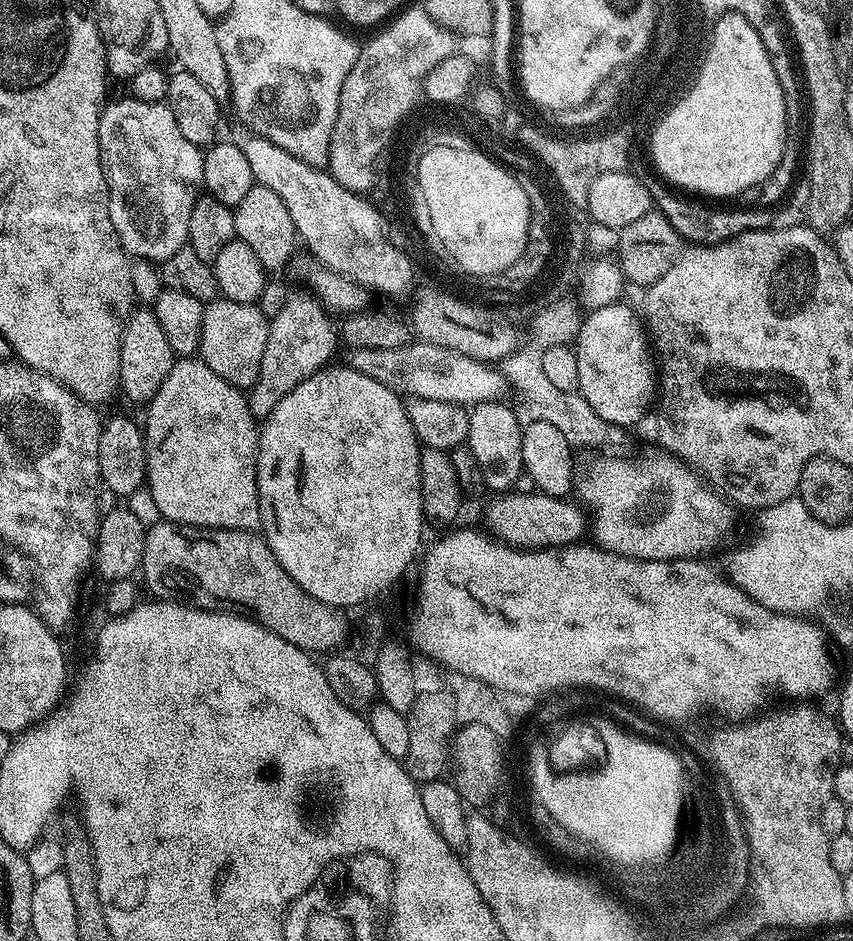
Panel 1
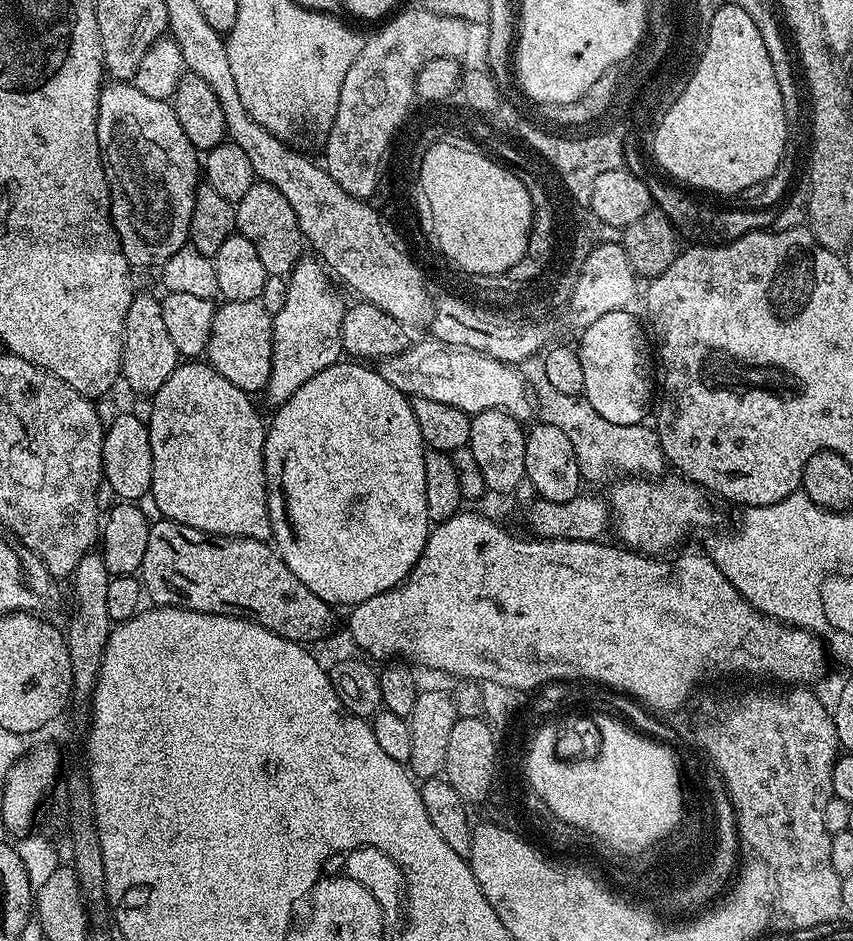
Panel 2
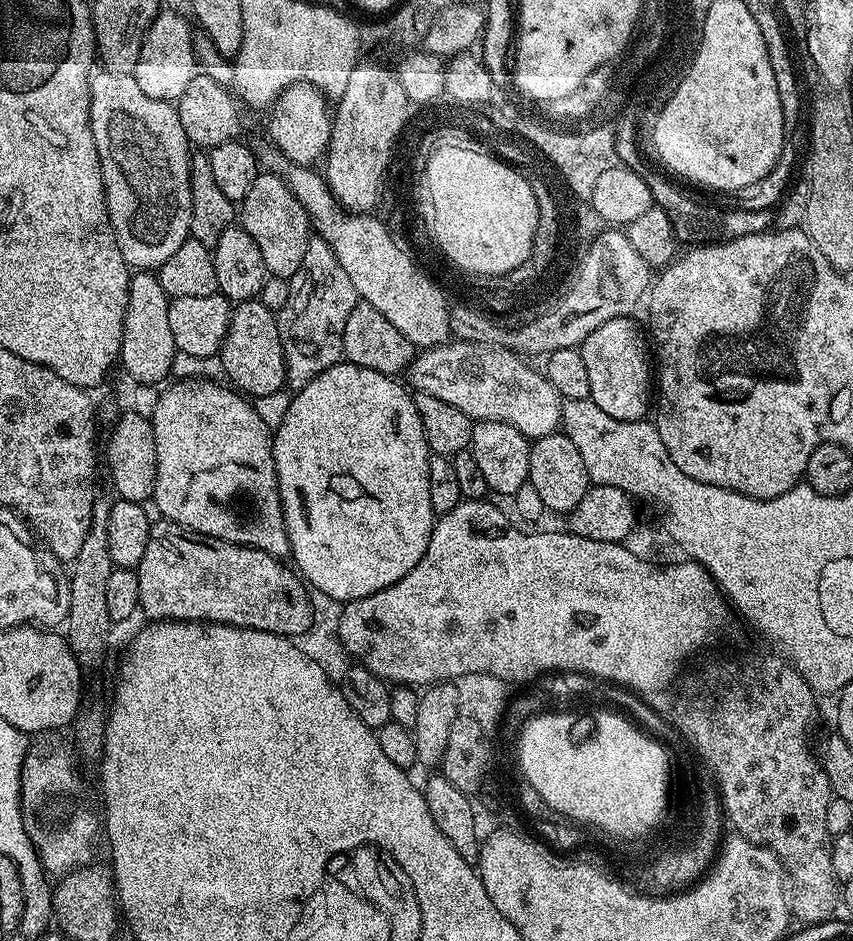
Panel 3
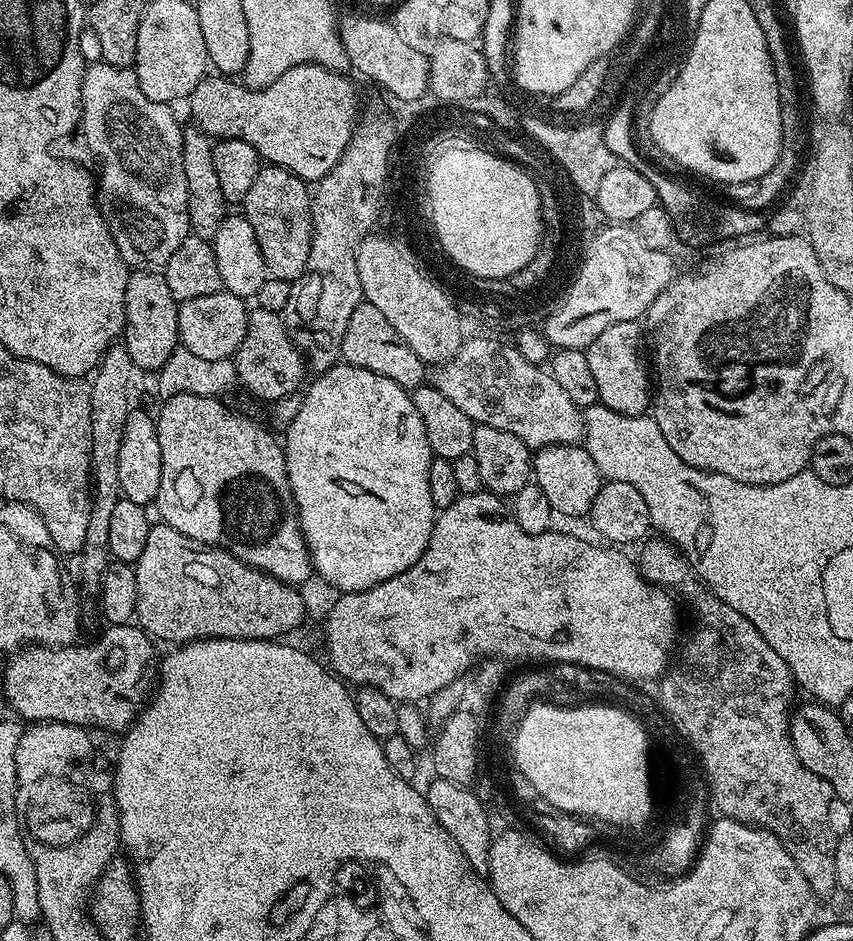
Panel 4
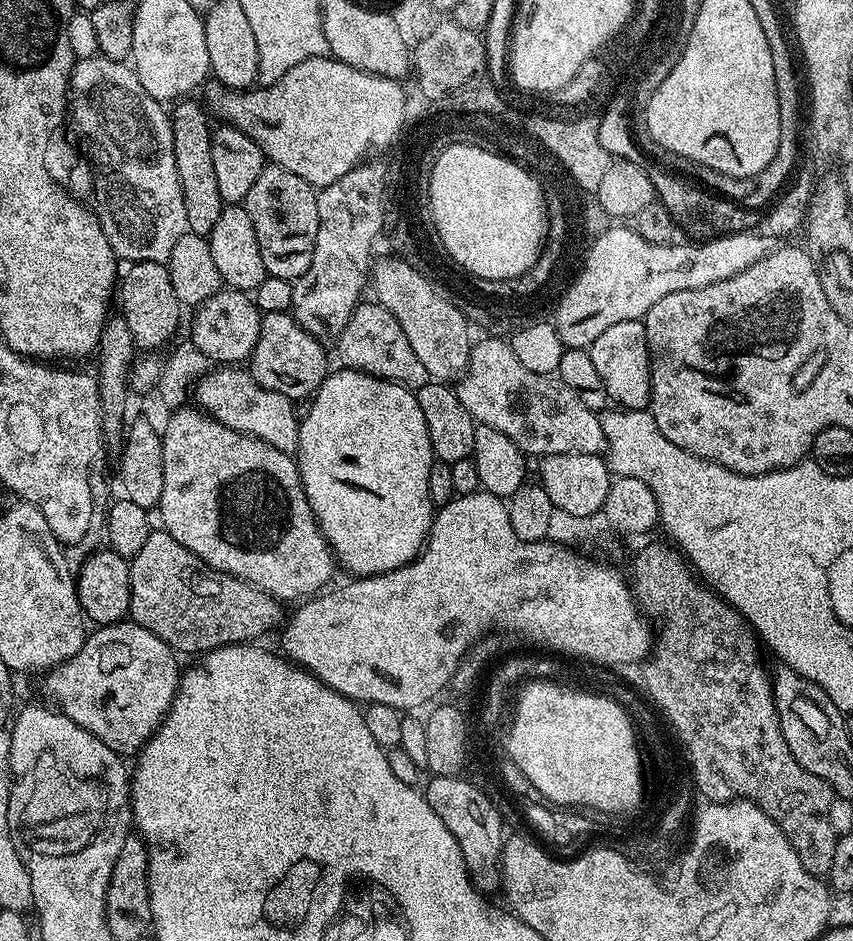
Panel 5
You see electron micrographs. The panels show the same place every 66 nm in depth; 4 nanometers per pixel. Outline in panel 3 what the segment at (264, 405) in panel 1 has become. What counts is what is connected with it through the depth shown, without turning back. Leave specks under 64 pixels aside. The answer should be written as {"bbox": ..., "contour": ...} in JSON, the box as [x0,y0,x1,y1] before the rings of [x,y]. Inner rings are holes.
{"bbox":[276,238,358,390],"contour":[[[319,238],[309,239],[302,266],[288,281],[290,298],[276,317],[278,334],[284,339],[284,370],[287,387],[299,390],[322,370],[344,360],[342,334],[350,310],[358,303],[354,282],[337,267],[337,259],[330,246]]]}

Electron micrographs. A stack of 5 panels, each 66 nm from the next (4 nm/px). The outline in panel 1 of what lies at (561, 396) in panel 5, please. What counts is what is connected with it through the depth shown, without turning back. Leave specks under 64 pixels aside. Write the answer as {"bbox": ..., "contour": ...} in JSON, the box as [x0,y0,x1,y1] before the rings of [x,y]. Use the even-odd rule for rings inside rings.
{"bbox":[347,342,502,406],"contour":[[[409,342],[394,350],[354,348],[347,354],[347,367],[366,374],[366,378],[374,378],[374,382],[382,382],[382,386],[386,386],[401,398],[438,398],[438,402],[471,406],[485,404],[501,395],[499,392],[502,378],[491,369],[493,367],[489,363],[474,357],[452,355],[452,352],[446,352],[441,347]]]}

